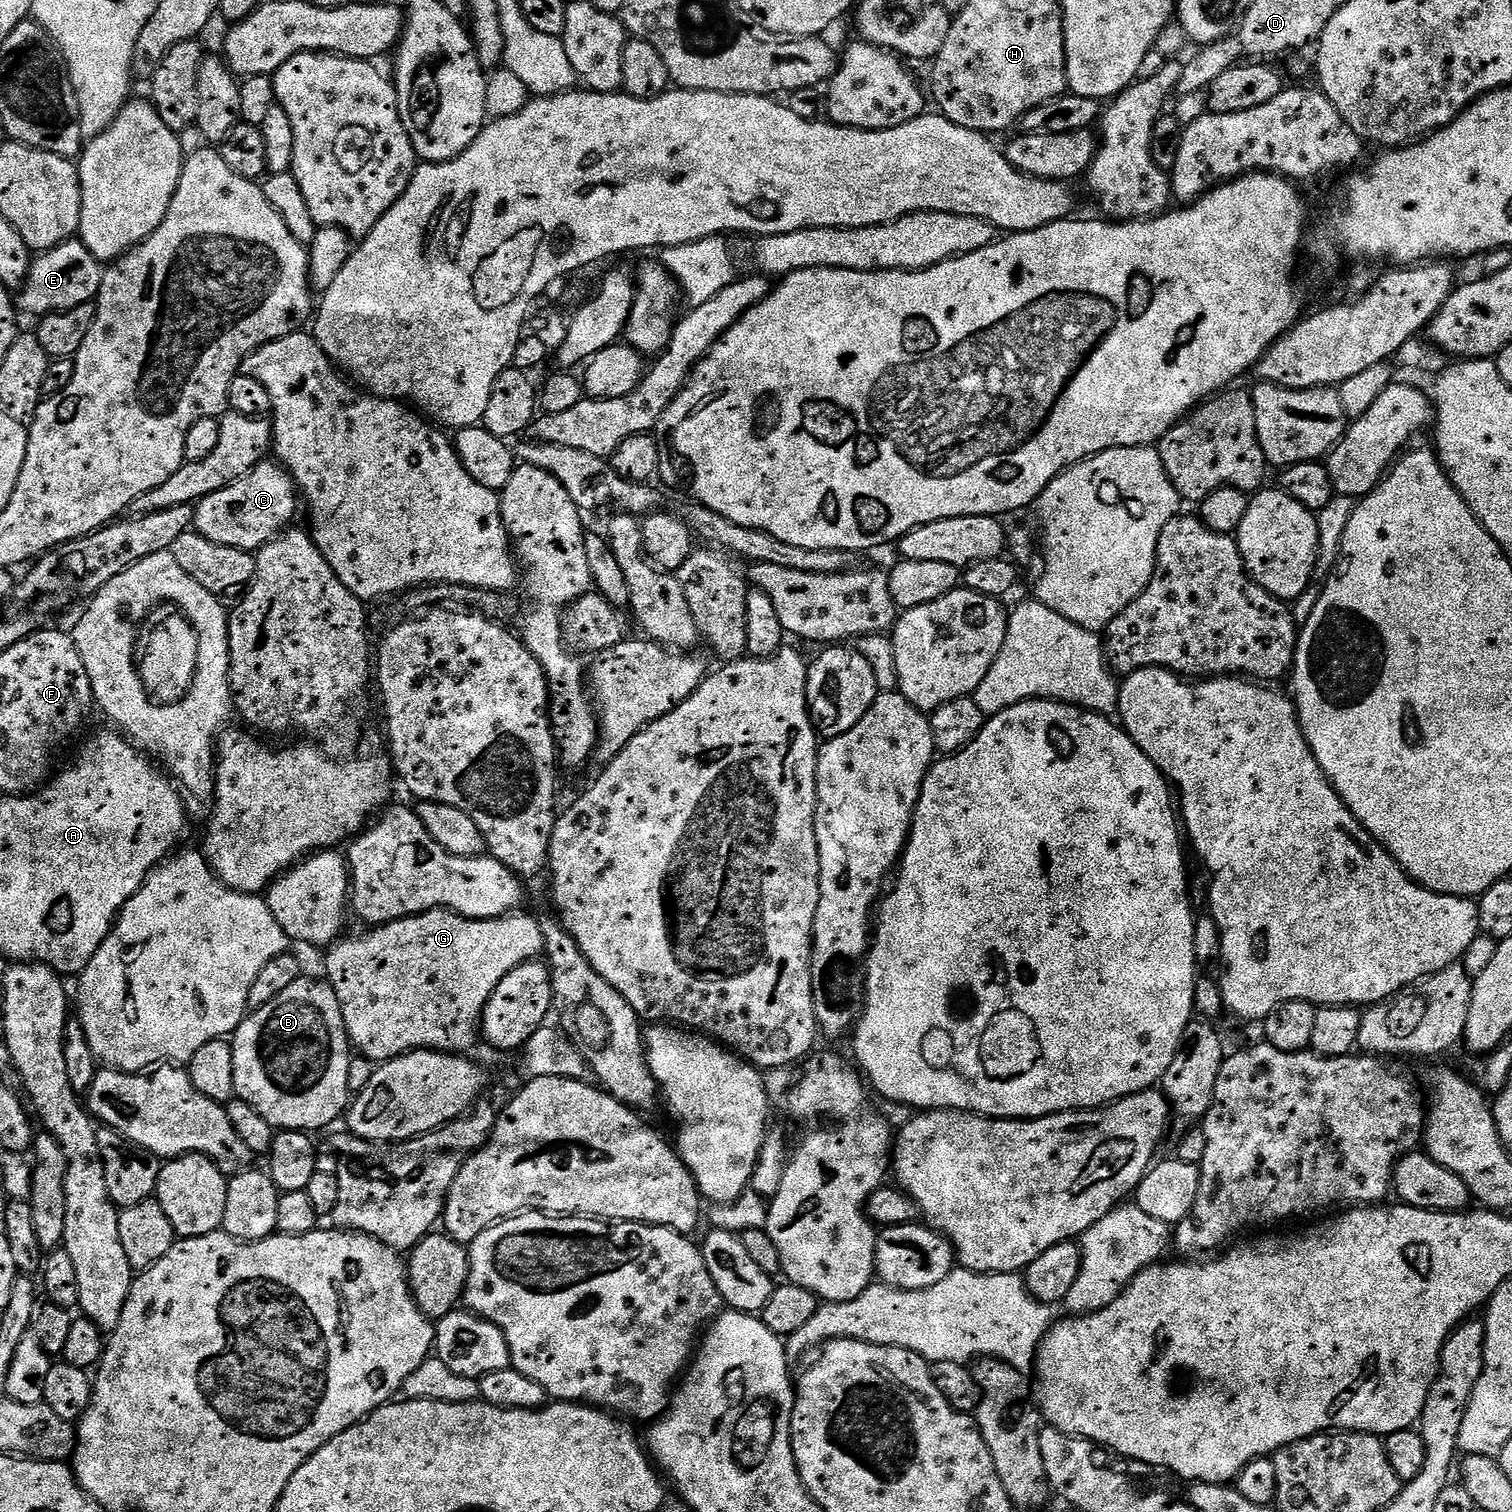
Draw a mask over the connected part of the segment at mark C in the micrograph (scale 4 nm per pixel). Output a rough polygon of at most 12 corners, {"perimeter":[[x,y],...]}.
{"perimeter":[[265,462],[195,505],[210,542],[255,553],[295,521],[298,489]]}

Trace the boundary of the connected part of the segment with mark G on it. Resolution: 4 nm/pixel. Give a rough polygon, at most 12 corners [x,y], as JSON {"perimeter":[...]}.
{"perimeter":[[435,908],[331,945],[373,1062],[471,1053],[539,919]]}

